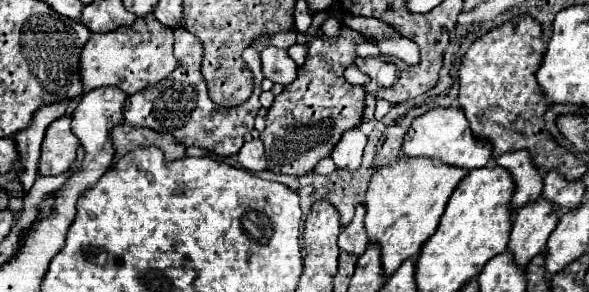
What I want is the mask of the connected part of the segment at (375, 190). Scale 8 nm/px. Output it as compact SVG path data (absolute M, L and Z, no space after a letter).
M400 156L372 176L366 192L366 232L370 242L382 246L386 276L396 272L404 260L416 256L422 244L436 232L450 194L466 174L468 170L448 166L434 158Z

